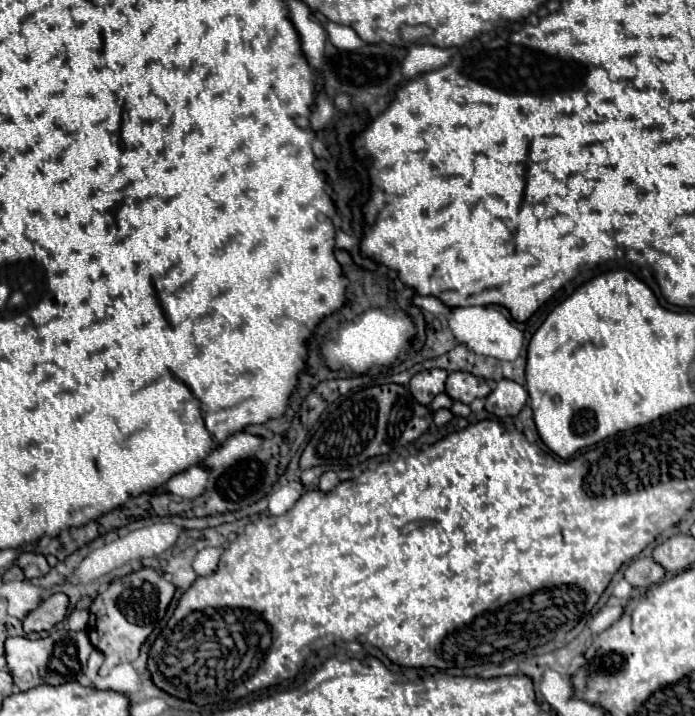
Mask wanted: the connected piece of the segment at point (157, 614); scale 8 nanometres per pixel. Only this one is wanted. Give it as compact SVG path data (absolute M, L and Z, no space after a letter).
M141 568L109 584L89 606L87 634L93 648L101 650L105 660L99 668L99 676L107 676L113 666L139 656L141 644L153 632L157 622L165 616L165 610L173 598L175 586L161 578L161 572L153 568Z

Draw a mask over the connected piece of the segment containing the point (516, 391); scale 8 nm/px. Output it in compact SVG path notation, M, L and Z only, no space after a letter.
M499 380L497 388L487 396L485 410L499 418L513 418L527 402L527 390L511 380Z

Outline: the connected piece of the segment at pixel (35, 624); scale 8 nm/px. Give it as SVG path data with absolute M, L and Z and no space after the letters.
M61 592L51 594L45 598L35 610L31 610L25 620L23 620L23 630L29 632L41 632L41 630L51 630L55 624L59 624L65 618L69 598Z

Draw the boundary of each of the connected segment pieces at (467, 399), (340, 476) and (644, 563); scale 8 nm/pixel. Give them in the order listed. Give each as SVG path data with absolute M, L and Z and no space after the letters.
M449 372L445 382L445 394L451 400L471 404L475 398L485 398L491 392L483 378L475 378L467 372Z
M341 470L341 472L325 472L321 478L319 478L319 490L321 492L329 492L333 490L337 484L345 482L353 478L353 472L351 470Z
M635 558L625 568L625 580L635 588L647 588L651 584L659 584L665 576L665 570L653 562L653 558Z

